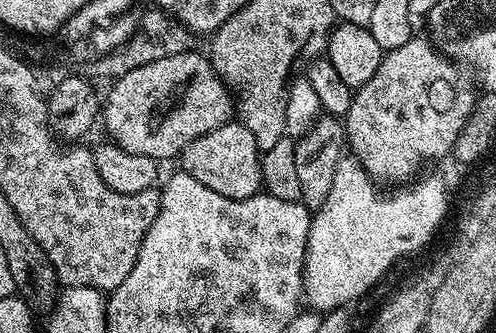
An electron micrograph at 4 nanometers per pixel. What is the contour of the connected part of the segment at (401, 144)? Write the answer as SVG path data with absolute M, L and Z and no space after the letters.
M413 38L405 42L405 46L397 46L397 50L386 53L381 66L377 66L377 74L354 89L345 117L346 143L356 152L352 153L372 180L383 186L406 185L420 175L419 167L426 160L435 160L446 152L448 155L454 149L457 134L461 134L461 126L465 126L477 99L476 85L467 81L468 73L460 65L448 62L426 39L423 40Z

